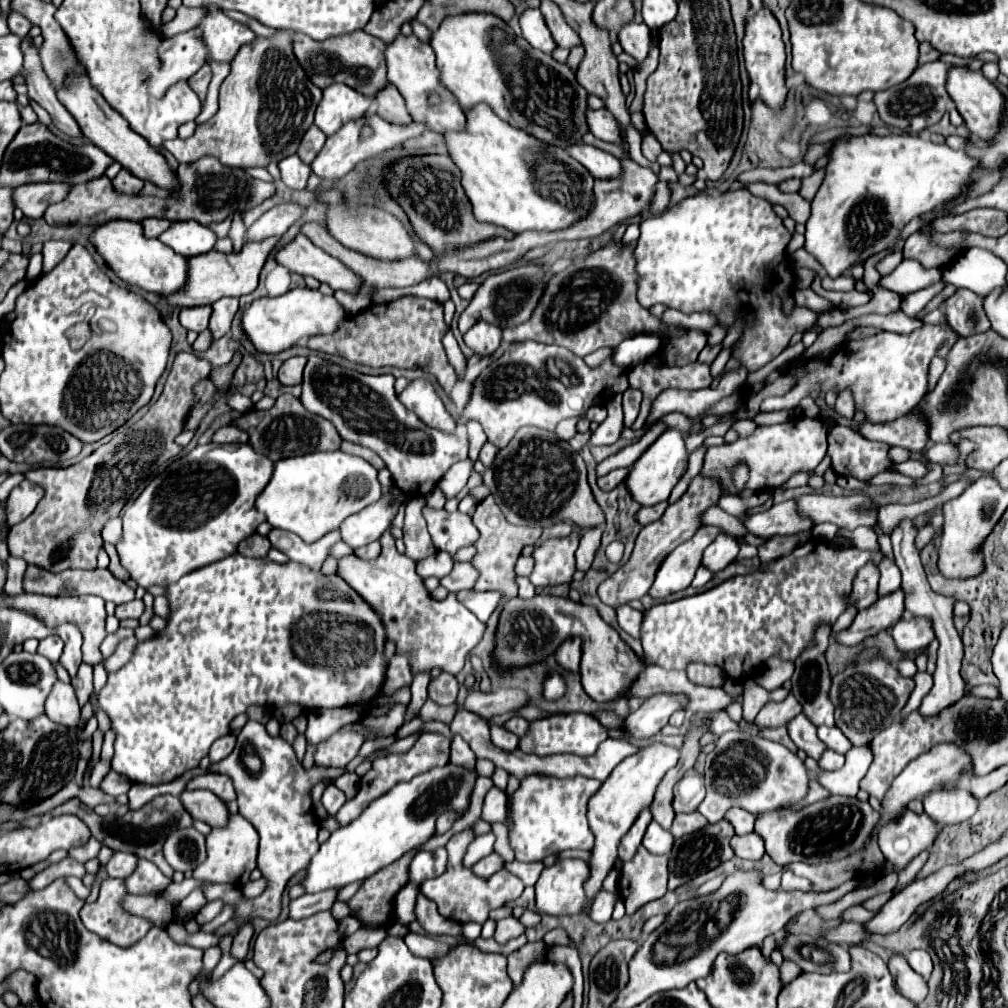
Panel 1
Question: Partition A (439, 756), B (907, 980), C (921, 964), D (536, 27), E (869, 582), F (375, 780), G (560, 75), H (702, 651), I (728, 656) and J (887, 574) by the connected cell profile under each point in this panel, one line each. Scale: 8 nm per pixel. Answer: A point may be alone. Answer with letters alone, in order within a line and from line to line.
A F
B
C
D
E
G
H I
J

